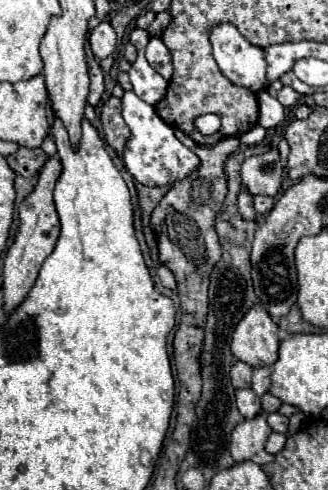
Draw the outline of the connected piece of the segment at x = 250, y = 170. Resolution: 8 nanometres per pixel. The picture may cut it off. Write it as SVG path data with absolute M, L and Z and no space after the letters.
M271 148L265 154L251 156L241 166L243 186L253 194L275 196L283 182L283 166L279 158L279 150Z

